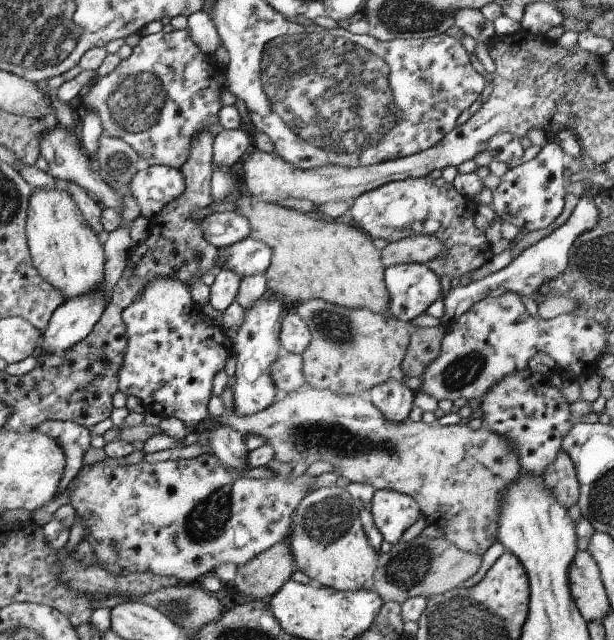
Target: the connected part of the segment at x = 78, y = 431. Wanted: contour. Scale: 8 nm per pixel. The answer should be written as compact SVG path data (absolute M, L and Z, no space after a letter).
M51 420L36 427L38 432L52 436L64 450L67 456L63 477L60 479L59 490L55 495L57 498L72 482L72 479L83 467L83 455L91 447L92 434L89 428L83 427L75 421Z

